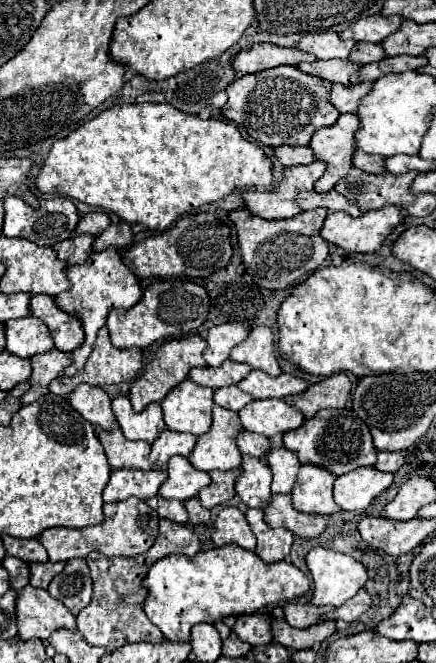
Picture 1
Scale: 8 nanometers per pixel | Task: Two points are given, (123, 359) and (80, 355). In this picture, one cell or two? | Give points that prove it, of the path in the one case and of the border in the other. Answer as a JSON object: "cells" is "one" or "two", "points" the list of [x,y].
{"cells":"two","points":[[62,377],[78,376],[83,372],[96,342],[97,334],[103,326],[106,326]]}

